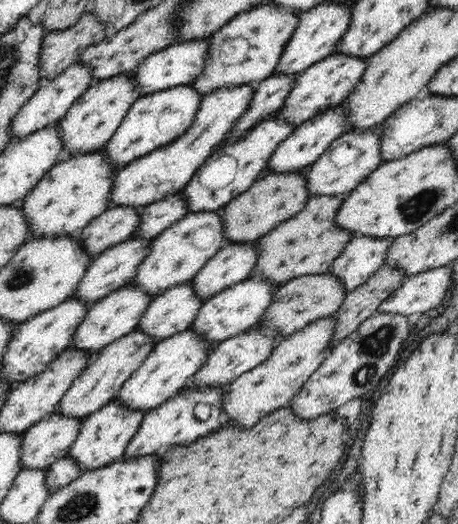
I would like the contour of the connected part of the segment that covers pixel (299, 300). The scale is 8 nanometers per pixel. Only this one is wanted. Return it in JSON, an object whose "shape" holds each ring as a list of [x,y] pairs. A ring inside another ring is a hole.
{"shape":[[[333,272],[294,277],[279,286],[274,301],[259,324],[269,326],[269,329],[275,328],[279,335],[286,337],[321,317],[336,315],[346,301],[348,293],[343,280]]]}

